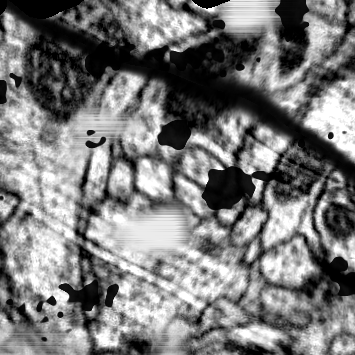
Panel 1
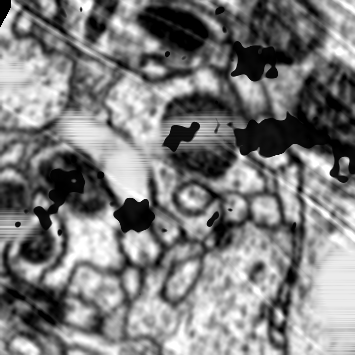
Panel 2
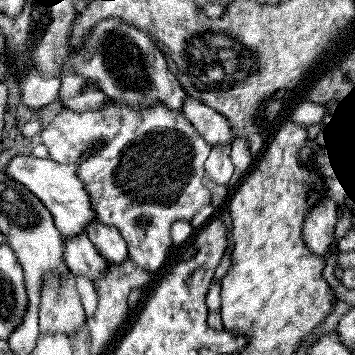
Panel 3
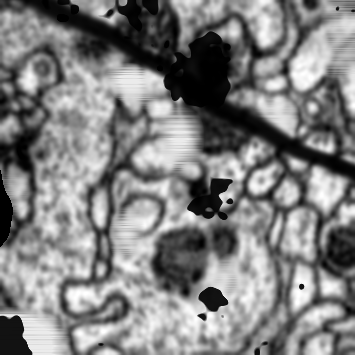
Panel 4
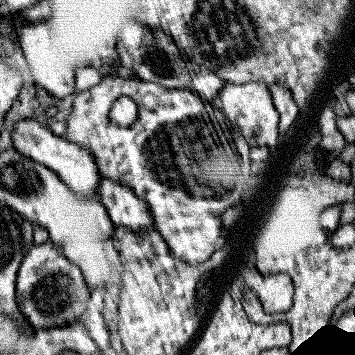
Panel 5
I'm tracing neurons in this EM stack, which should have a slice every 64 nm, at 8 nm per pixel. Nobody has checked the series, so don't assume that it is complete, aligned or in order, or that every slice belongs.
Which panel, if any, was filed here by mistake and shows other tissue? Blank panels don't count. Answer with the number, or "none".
none

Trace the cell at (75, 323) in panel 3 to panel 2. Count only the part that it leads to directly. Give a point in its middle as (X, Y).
(102, 291)

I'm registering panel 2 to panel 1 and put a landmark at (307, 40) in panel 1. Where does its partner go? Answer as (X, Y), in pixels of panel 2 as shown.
(83, 23)

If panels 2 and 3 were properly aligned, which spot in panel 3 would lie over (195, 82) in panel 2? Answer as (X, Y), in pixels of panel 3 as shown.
(146, 112)

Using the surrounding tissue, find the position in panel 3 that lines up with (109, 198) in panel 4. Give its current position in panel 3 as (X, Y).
(221, 242)

